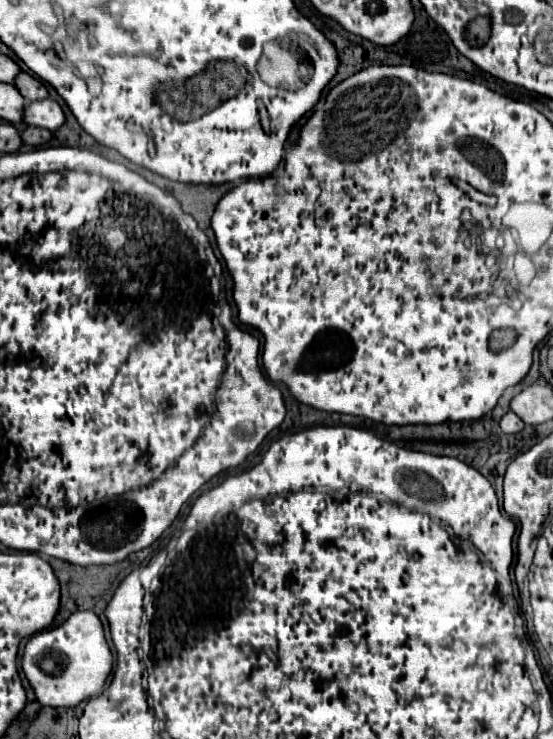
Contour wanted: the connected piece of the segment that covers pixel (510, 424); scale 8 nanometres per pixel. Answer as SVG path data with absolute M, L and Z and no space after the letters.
M506 412L502 416L502 420L500 420L500 428L506 434L516 434L516 432L520 432L524 428L524 422L514 412Z

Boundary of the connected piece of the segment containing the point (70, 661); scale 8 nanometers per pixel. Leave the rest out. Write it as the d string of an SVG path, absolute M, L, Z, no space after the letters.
M84 610L84 612L74 612L68 620L64 620L54 628L34 634L24 648L22 670L42 706L78 706L82 700L88 700L90 696L100 694L106 684L106 678L112 672L112 652L106 644L102 622L92 610Z

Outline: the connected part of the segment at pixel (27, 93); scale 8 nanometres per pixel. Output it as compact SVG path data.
M20 72L20 74L16 76L14 86L18 88L18 92L20 92L26 100L44 100L44 98L48 98L46 86L44 86L40 80L36 80L34 76L26 74L26 72Z

